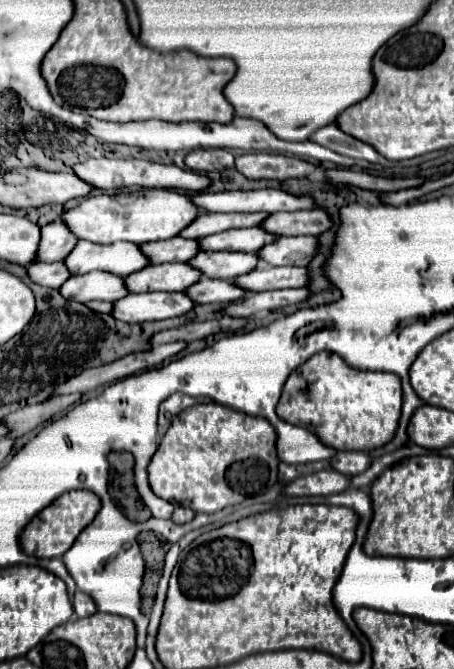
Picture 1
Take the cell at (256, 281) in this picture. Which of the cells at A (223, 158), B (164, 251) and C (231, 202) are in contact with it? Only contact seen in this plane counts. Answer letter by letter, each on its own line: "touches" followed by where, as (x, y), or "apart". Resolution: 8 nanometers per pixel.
A: apart
B: apart
C: apart

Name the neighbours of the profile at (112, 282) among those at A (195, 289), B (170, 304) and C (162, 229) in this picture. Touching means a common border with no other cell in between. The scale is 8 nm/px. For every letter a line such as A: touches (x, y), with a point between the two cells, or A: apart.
A: apart
B: touches (120, 298)
C: apart

